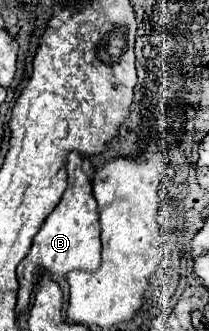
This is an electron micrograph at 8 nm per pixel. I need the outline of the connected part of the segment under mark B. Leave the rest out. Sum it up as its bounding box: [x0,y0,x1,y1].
[17,152,101,310]

